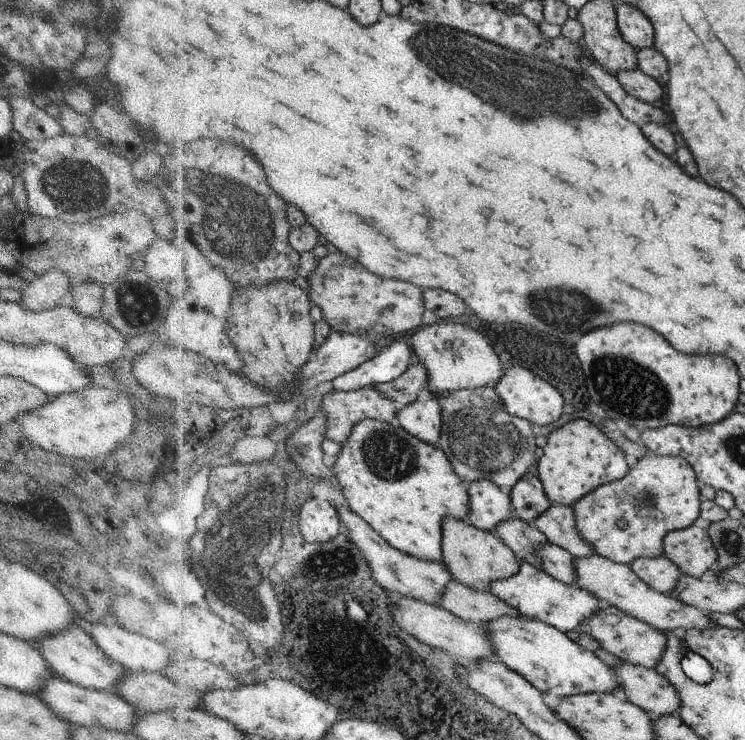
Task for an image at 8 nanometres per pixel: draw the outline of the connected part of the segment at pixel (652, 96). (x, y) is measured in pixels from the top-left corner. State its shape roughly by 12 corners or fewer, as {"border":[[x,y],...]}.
{"border":[[640,70],[619,71],[622,89],[656,105],[664,94],[658,82]]}

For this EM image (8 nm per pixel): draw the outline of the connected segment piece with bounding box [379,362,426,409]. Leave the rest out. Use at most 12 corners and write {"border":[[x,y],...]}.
{"border":[[425,364],[412,365],[402,378],[380,392],[401,409],[418,401],[426,386]]}

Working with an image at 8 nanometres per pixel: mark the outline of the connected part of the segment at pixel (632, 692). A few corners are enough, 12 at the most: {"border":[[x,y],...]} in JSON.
{"border":[[612,666],[619,693],[655,717],[677,714],[679,692],[657,669]]}

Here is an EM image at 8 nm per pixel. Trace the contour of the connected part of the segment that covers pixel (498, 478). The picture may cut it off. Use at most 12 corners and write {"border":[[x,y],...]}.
{"border":[[494,387],[436,397],[441,449],[469,485],[510,490],[536,462],[530,421]]}

